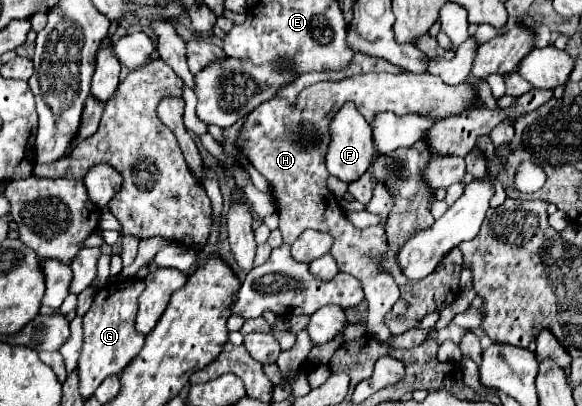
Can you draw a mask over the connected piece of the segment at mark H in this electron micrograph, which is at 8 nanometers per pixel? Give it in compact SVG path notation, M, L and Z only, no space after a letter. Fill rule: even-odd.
M360 73L346 77L342 81L320 81L306 87L296 105L288 105L282 99L270 99L258 105L244 123L240 135L240 147L244 149L246 159L272 183L274 199L280 215L280 233L284 243L292 245L304 229L320 229L328 231L334 237L334 245L330 249L332 257L338 263L338 269L344 273L354 275L366 293L368 301L368 335L386 341L390 337L388 327L384 325L384 315L392 309L392 305L400 299L398 285L394 277L380 269L380 263L388 251L386 235L380 225L370 229L356 229L336 203L334 195L326 187L328 171L324 165L326 157L326 143L330 141L328 123L330 115L338 111L344 103L354 103L356 109L370 121L374 113L392 111L398 115L426 115L434 123L456 117L466 109L474 107L476 91L470 83L462 81L460 85L446 85L438 75L432 73ZM308 129L314 129L314 137L308 135ZM296 135L296 137L294 137Z

